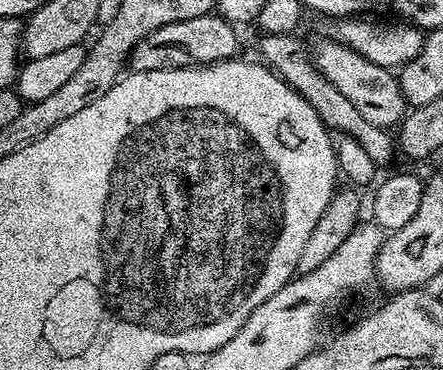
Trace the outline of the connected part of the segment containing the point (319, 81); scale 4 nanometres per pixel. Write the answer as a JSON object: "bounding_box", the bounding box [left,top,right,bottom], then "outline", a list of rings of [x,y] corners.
{"bounding_box":[259,33,394,167],"outline":[[[291,33],[286,35],[263,34],[259,38],[261,40],[259,60],[267,65],[273,73],[277,73],[291,89],[298,91],[298,95],[302,95],[302,99],[306,99],[306,103],[310,103],[310,107],[314,107],[318,119],[322,119],[322,123],[329,131],[336,135],[352,136],[377,167],[390,164],[392,149],[394,153],[393,134],[387,128],[380,128],[369,123],[368,120],[362,119],[361,112],[326,79],[326,75],[322,71],[316,69],[309,50],[304,50],[304,45],[298,38],[299,36]]]}

